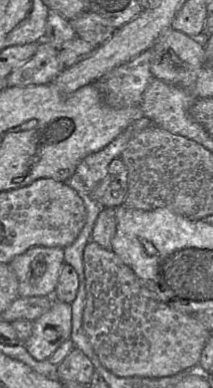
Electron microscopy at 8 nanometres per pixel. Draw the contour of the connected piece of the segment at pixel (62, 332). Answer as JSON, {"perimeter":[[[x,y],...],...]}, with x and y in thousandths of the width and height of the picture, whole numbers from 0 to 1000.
{"perimeter":[[[258,773],[216,807],[155,827],[146,861],[108,892],[164,928],[225,928],[286,887],[329,876],[333,856],[329,784]]]}

